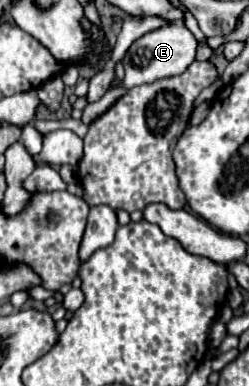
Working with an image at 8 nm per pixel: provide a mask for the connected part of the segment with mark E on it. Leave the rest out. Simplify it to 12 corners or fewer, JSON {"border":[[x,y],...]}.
{"border":[[183,22],[153,30],[123,58],[123,84],[83,110],[91,124],[123,94],[183,74],[197,40]]}

